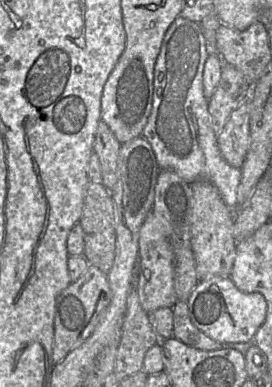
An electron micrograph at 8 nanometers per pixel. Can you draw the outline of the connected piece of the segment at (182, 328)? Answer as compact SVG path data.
M177 301L173 306L173 317L173 337L184 344L204 351L219 350L224 345L205 335L191 322L188 302Z

